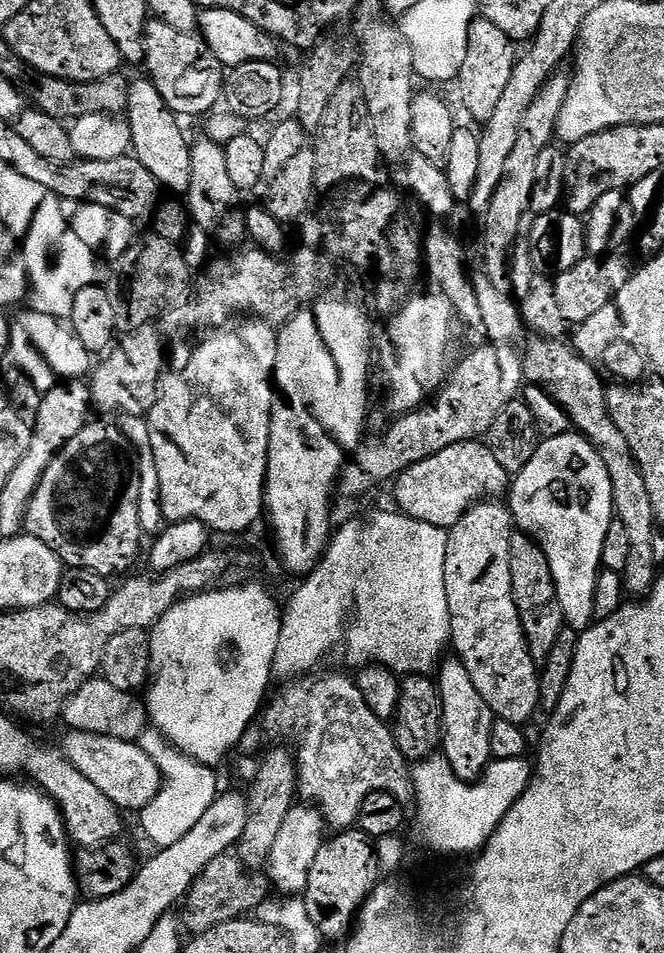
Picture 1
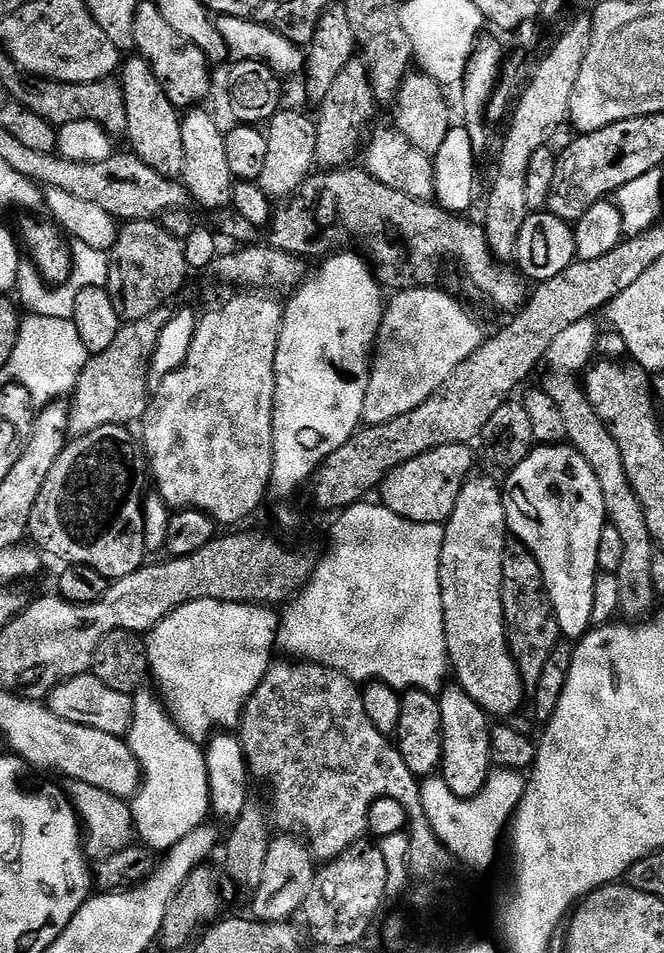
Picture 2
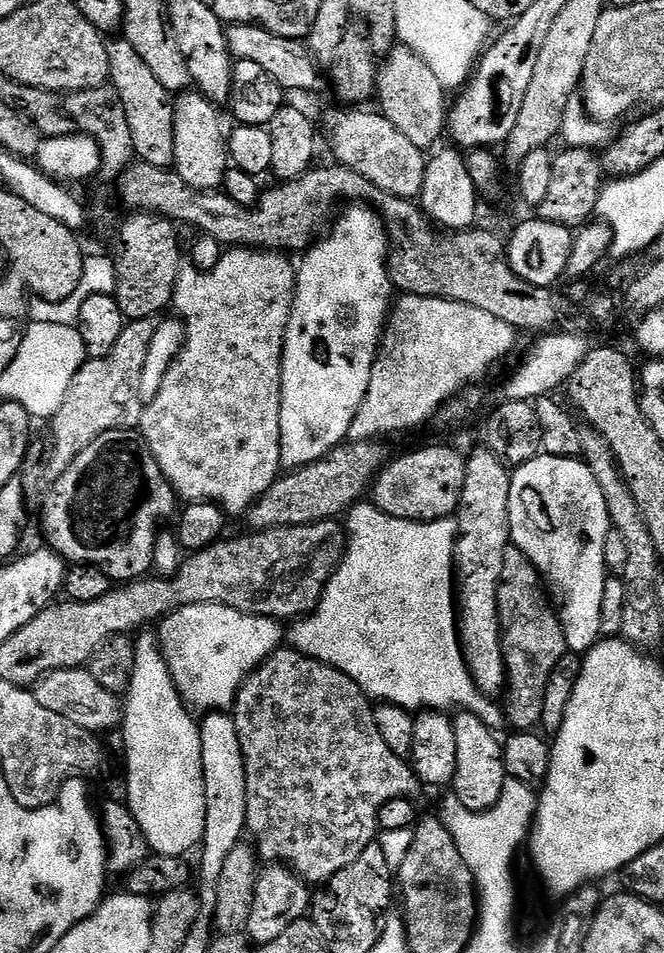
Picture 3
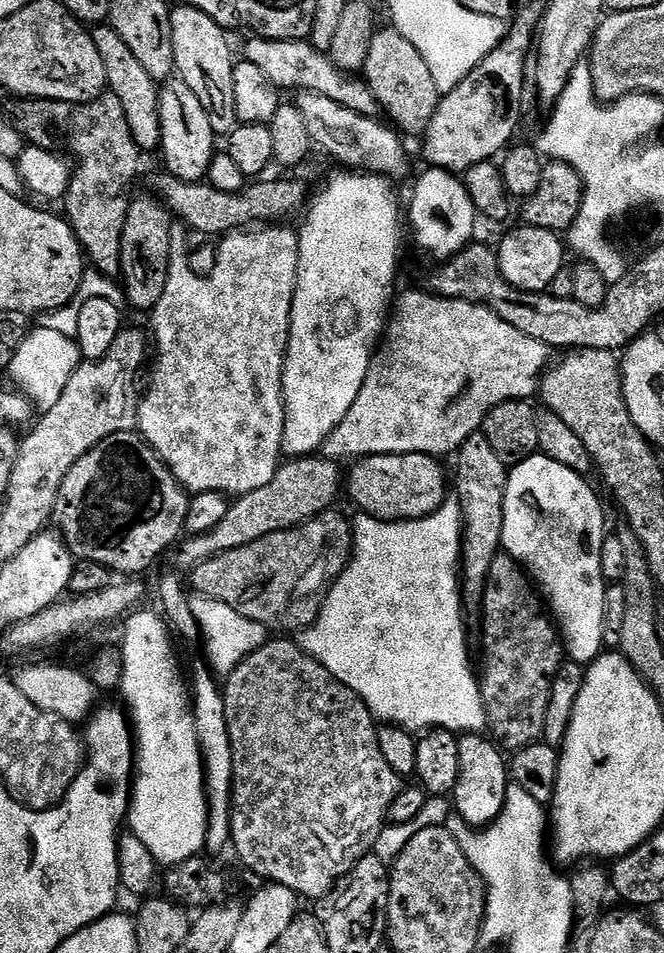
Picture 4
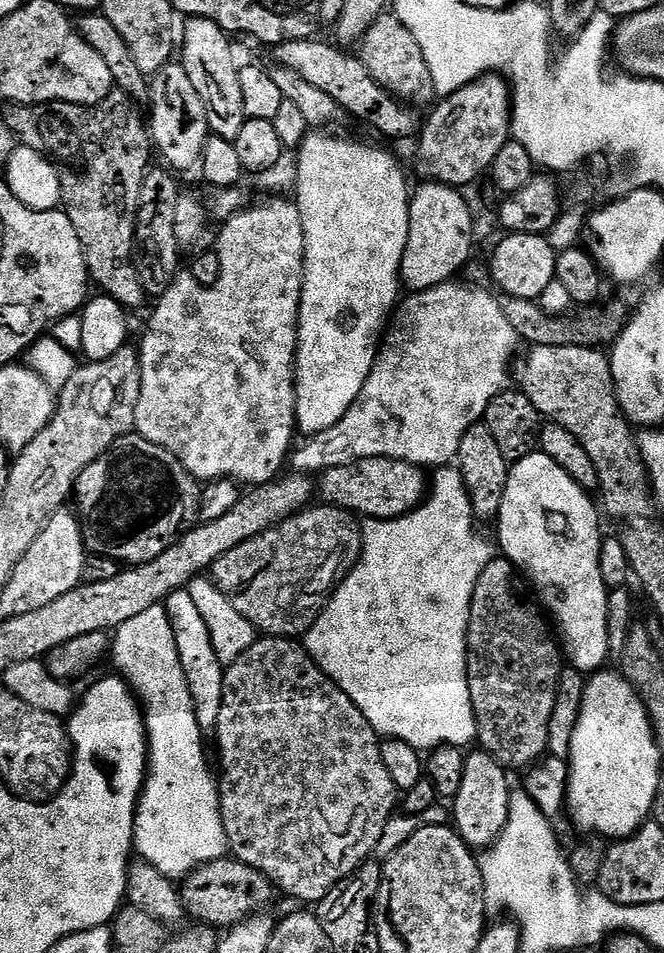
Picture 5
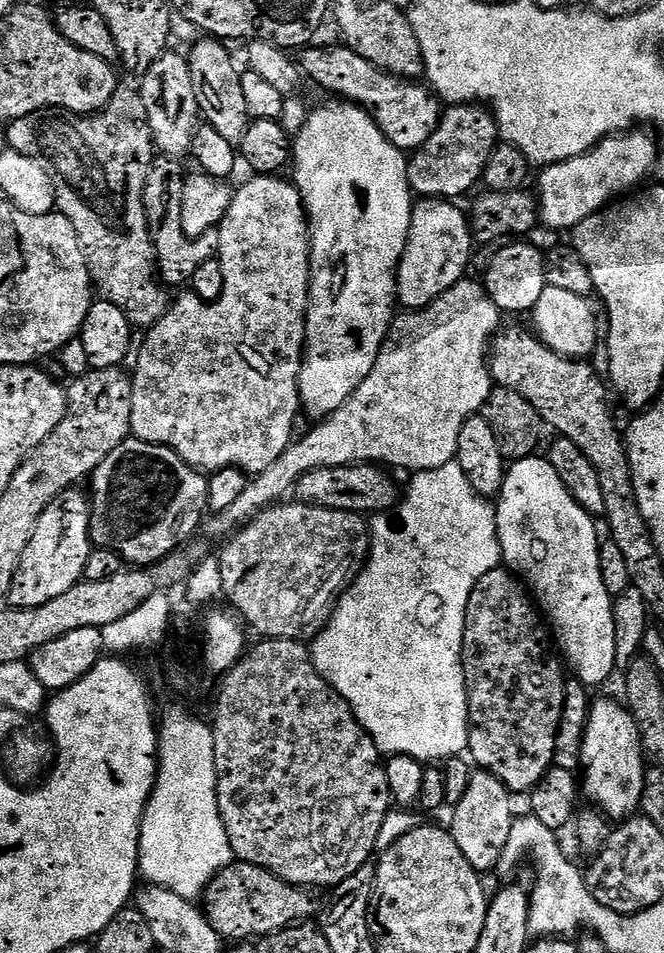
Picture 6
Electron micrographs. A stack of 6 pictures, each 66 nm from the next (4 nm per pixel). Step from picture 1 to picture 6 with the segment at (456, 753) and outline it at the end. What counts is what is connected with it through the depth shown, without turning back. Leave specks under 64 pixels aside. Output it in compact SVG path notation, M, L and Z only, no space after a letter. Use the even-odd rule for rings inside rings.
M476 770L470 778L470 786L466 786L462 802L454 805L456 817L450 823L450 831L454 842L458 842L458 850L466 854L466 862L470 862L476 872L487 874L491 868L495 869L499 865L506 850L506 842L510 842L514 819L512 800L513 793L498 778L494 778L494 774Z

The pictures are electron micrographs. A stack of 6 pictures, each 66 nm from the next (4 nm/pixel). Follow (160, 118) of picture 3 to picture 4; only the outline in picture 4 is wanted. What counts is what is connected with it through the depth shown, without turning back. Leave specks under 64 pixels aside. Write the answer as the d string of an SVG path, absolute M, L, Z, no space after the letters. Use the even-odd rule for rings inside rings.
M96 26L91 29L94 46L98 46L98 54L102 58L102 66L106 66L108 79L107 91L116 95L122 102L122 110L126 110L126 122L130 122L130 130L134 134L134 142L141 153L155 153L162 138L162 118L160 117L161 85L138 62L130 46L122 42L122 38L111 26Z

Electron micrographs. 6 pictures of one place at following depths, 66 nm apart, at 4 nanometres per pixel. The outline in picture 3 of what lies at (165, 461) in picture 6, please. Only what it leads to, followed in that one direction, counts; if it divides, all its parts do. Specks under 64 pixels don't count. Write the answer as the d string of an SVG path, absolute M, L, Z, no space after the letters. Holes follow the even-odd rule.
M127 428L110 430L106 434L94 438L94 442L90 442L90 446L86 446L86 450L82 450L82 454L78 454L78 458L74 458L74 462L70 462L70 466L66 466L63 474L55 477L51 483L52 489L45 494L44 501L40 504L40 528L44 531L43 543L47 547L51 548L59 556L64 557L69 565L89 564L98 570L102 570L113 582L131 582L147 577L153 571L152 564L154 562L156 536L162 531L163 520L170 519L169 521L171 521L177 515L178 497L176 491L170 486L166 474L162 474L154 454L148 449L148 445L142 439L139 431Z

